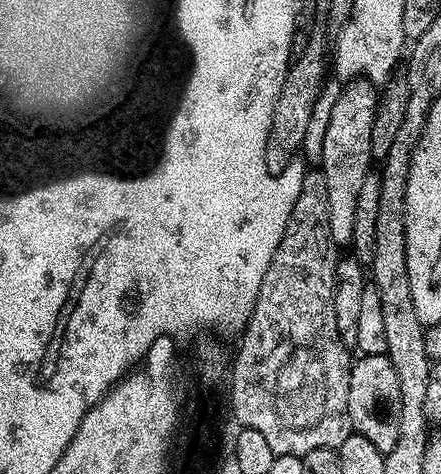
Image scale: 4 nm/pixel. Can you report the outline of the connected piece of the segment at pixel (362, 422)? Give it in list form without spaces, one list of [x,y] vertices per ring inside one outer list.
[[[358,355],[349,370],[349,389],[347,390],[347,410],[352,431],[367,438],[375,445],[375,450],[389,452],[399,436],[399,378],[395,378],[395,366],[391,366],[388,356]]]

